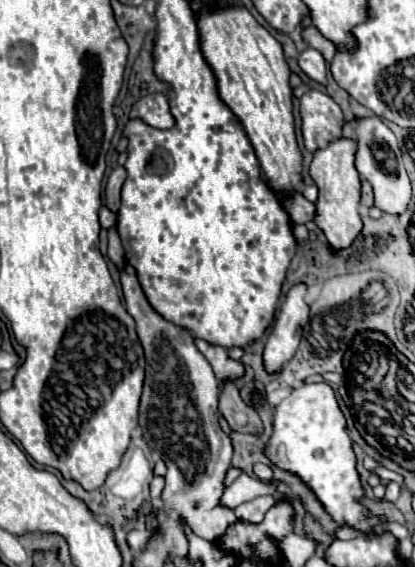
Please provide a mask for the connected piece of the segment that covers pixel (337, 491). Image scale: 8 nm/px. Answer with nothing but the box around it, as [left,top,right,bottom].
[266,383,378,531]

